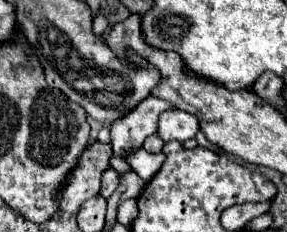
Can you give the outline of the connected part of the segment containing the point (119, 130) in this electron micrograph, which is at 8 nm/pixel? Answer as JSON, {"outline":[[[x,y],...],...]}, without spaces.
{"outline":[[[148,97],[134,111],[130,111],[122,119],[114,121],[112,123],[112,149],[114,149],[114,153],[120,157],[126,157],[128,153],[140,149],[144,139],[148,135],[156,133],[156,121],[158,121],[160,113],[164,113],[172,107],[174,105],[164,99]]]}

